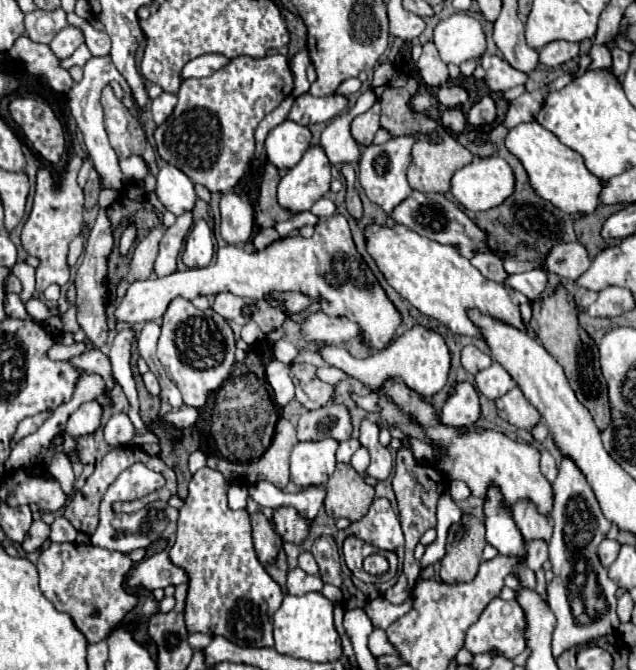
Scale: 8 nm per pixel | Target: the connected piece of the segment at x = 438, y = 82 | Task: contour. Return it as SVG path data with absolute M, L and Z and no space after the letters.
M433 42L423 46L423 54L417 60L417 68L419 68L419 74L421 74L421 82L425 86L443 86L449 80L447 66L439 58L439 52L437 52Z

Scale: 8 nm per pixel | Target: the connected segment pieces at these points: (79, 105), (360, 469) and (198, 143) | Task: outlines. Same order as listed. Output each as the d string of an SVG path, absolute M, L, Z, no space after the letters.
M109 54L107 56L95 56L91 58L85 66L83 66L83 80L79 84L75 84L69 92L67 92L67 106L71 110L71 116L75 118L79 130L83 132L83 140L85 140L85 146L89 150L89 156L95 164L95 170L99 172L101 180L105 182L105 186L109 188L115 188L117 192L123 190L123 186L127 184L127 178L121 174L119 170L119 160L117 160L117 154L113 152L111 144L109 144L109 138L107 138L107 132L105 132L105 126L103 126L103 110L101 110L101 104L99 104L99 96L101 96L101 90L111 82L111 80L118 80L122 85L123 90L131 94L131 89L125 79L119 72L117 68L113 66Z
M359 448L351 458L350 461L351 466L360 474L365 472L365 468L369 466L369 452L367 452L367 448Z
M281 54L263 56L263 58L237 56L225 68L217 70L207 78L187 78L181 84L181 90L177 94L179 102L171 118L167 118L155 130L157 152L167 164L183 170L195 184L205 186L209 192L227 192L241 180L245 168L249 166L249 160L253 158L255 152L253 134L257 124L271 110L275 110L285 100L285 96L291 94L291 90L293 90L293 74L287 56Z

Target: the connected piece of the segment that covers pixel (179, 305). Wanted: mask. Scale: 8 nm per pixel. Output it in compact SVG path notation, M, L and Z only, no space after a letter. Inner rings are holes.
M175 298L163 314L157 358L173 384L181 390L187 406L201 408L211 394L231 376L235 364L235 338L225 318L217 312L207 314L185 298Z

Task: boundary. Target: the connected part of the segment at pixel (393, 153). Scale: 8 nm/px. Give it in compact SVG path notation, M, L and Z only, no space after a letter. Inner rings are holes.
M401 136L401 138L393 138L385 144L379 146L369 146L363 156L361 156L361 174L359 174L359 182L367 194L367 198L381 206L387 212L387 218L391 222L391 212L395 206L399 206L413 190L407 182L407 168L411 164L411 146L413 146L415 138L413 136Z

